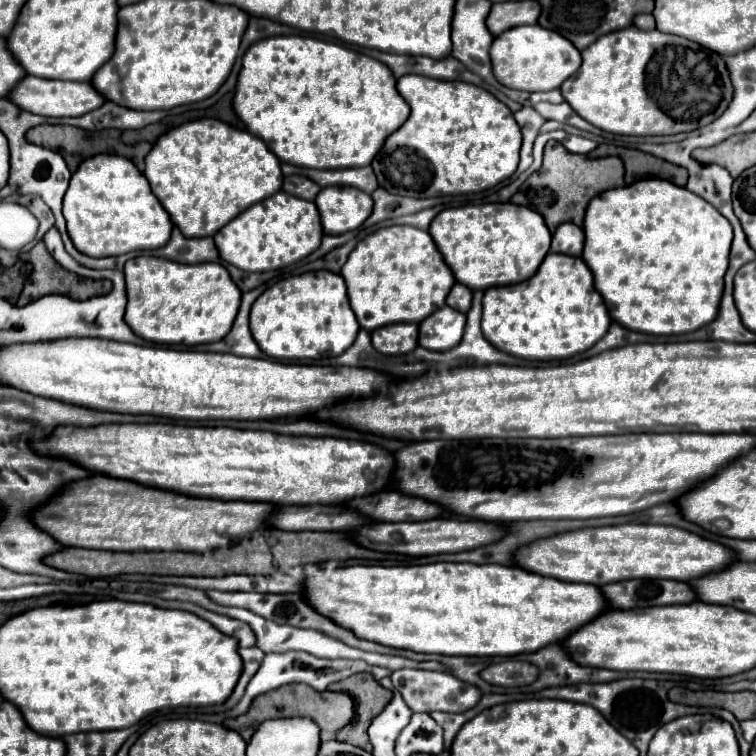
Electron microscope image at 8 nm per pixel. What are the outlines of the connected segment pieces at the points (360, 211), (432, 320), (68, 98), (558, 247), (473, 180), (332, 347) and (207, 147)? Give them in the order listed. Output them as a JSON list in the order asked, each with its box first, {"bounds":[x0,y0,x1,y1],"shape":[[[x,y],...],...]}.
[{"bounds":[314,187,372,235],"shape":[[[324,187],[314,203],[328,235],[352,231],[372,213],[372,197],[356,187]]]},{"bounds":[418,305,466,351],"shape":[[[446,305],[420,323],[418,345],[430,351],[448,351],[460,343],[464,323],[466,315]]]},{"bounds":[8,75,106,117],"shape":[[[26,75],[16,85],[16,89],[12,89],[12,93],[8,97],[18,107],[24,107],[26,111],[32,111],[32,113],[44,115],[44,117],[80,117],[106,103],[104,95],[98,93],[90,81],[68,83],[68,81],[58,81],[58,79],[36,79],[32,75]]]},{"bounds":[552,223,584,257],"shape":[[[562,223],[552,235],[552,251],[580,257],[584,245],[584,231],[574,223]]]},{"bounds":[372,75,522,199],"shape":[[[404,75],[398,79],[396,87],[404,101],[410,105],[412,113],[408,121],[386,139],[384,147],[372,161],[372,169],[376,171],[380,187],[392,191],[394,195],[408,195],[416,199],[438,195],[466,195],[490,189],[516,171],[522,145],[520,127],[512,111],[492,93],[470,83],[438,81],[422,75]]]},{"bounds":[250,269,358,359],"shape":[[[320,269],[282,279],[266,289],[252,305],[250,331],[268,357],[320,359],[344,353],[356,339],[358,323],[342,275]]]},{"bounds":[146,119,282,237],"shape":[[[198,119],[188,121],[168,133],[164,133],[146,155],[146,179],[150,181],[152,193],[160,199],[162,207],[170,213],[174,225],[188,237],[212,237],[224,223],[232,221],[238,213],[248,209],[250,205],[274,195],[282,187],[282,169],[280,161],[266,143],[236,127],[226,125],[220,119]]]}]

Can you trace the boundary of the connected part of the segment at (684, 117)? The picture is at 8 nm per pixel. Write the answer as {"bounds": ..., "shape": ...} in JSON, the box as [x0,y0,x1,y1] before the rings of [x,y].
{"bounds":[560,27,734,137],"shape":[[[626,27],[626,29],[614,31],[610,35],[602,35],[600,39],[596,39],[596,43],[592,43],[590,47],[584,49],[582,59],[584,59],[582,67],[580,67],[580,71],[576,71],[578,75],[572,75],[568,81],[564,81],[560,91],[562,91],[564,99],[566,99],[566,103],[570,103],[570,107],[580,117],[584,117],[594,127],[598,127],[602,131],[608,131],[608,133],[616,133],[616,135],[636,135],[636,137],[644,137],[644,135],[674,135],[674,133],[686,133],[686,131],[700,129],[704,125],[710,125],[714,119],[718,119],[724,113],[724,109],[730,105],[732,95],[734,95],[730,73],[728,73],[728,67],[726,67],[722,55],[718,55],[716,51],[708,51],[706,47],[702,47],[702,45],[698,45],[698,43],[686,39],[686,37],[660,33],[658,29],[644,31],[644,29],[638,29],[638,27]]]}

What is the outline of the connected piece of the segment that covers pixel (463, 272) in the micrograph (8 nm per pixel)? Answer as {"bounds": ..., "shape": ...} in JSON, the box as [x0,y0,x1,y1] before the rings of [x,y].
{"bounds":[428,203,550,291],"shape":[[[486,203],[486,205],[464,205],[456,209],[444,209],[434,217],[428,233],[432,235],[440,253],[444,255],[444,261],[452,269],[456,281],[464,283],[472,291],[496,285],[512,285],[532,277],[540,267],[540,263],[544,261],[546,253],[550,251],[550,231],[542,215],[514,203]]]}

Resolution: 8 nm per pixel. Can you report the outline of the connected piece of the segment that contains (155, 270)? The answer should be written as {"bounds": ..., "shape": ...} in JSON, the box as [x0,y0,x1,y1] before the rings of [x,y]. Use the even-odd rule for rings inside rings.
{"bounds":[124,255,242,345],"shape":[[[142,255],[130,259],[124,273],[128,289],[126,323],[138,337],[168,345],[200,345],[220,341],[230,331],[242,293],[220,263],[186,265]]]}

